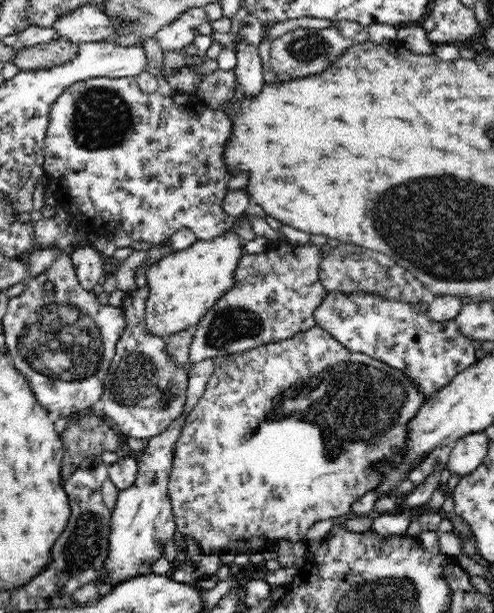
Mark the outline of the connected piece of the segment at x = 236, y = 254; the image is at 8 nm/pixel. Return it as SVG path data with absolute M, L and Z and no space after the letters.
M234 231L210 241L198 240L185 250L172 251L146 270L149 298L145 308L147 331L167 337L199 324L213 304L235 286L235 270L243 257L243 242Z

